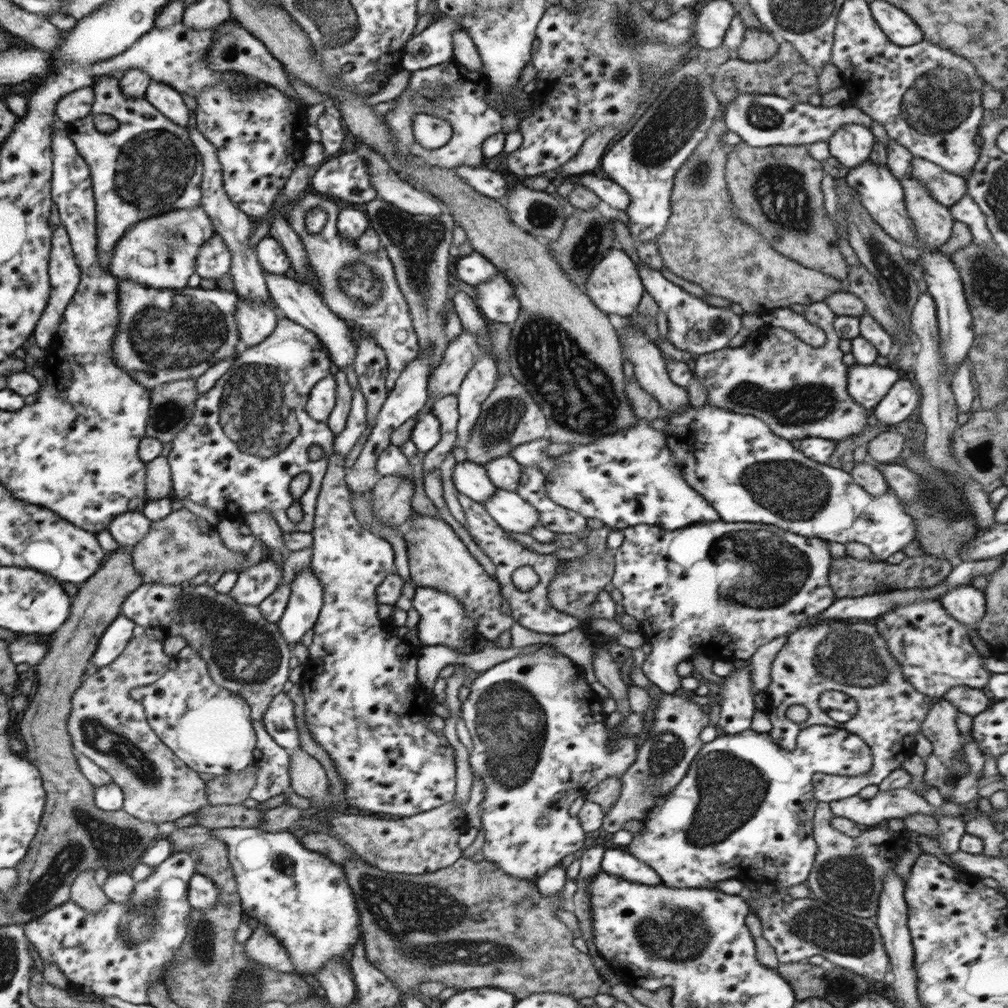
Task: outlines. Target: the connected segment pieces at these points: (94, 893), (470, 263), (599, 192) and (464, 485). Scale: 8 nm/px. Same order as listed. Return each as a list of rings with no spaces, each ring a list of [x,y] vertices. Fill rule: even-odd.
[[[92,869],[81,872],[71,886],[71,901],[88,912],[101,911],[110,901],[103,888],[96,883],[94,874]]]
[[[476,251],[460,257],[453,266],[453,273],[474,287],[481,282],[489,281],[497,272],[497,267]]]
[[[586,173],[573,178],[572,181],[575,185],[591,189],[600,198],[600,201],[605,201],[613,209],[628,210],[630,195],[612,179],[597,178],[592,173]]]
[[[469,460],[456,463],[452,473],[456,490],[469,496],[472,500],[482,503],[497,493],[485,466]]]

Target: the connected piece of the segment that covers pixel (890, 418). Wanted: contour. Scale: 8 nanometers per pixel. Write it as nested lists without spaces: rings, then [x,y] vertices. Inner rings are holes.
[[[902,377],[871,412],[877,422],[887,425],[898,424],[912,416],[920,399],[921,394],[912,386],[912,382]]]

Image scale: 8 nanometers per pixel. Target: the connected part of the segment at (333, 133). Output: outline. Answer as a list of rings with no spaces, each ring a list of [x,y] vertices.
[[[329,105],[325,112],[322,112],[315,121],[312,121],[321,132],[320,144],[324,149],[325,161],[336,157],[340,150],[340,146],[342,146],[344,134],[342,134],[340,127],[340,119],[340,112]]]

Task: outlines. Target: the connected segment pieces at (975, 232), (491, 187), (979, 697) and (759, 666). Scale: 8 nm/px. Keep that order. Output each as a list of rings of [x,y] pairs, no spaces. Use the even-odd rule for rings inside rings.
[[[964,195],[958,203],[950,207],[952,218],[968,226],[972,233],[974,245],[992,246],[995,242],[986,226],[985,214],[968,195]]]
[[[458,166],[454,168],[454,173],[460,179],[466,180],[466,183],[476,190],[476,192],[494,200],[504,198],[504,194],[508,194],[514,186],[511,180],[504,179],[503,174],[497,171],[489,170],[487,167],[478,166],[478,168],[470,168],[470,166]]]
[[[954,686],[943,694],[943,701],[953,705],[961,713],[976,717],[991,706],[993,699],[984,691],[968,686]]]
[[[778,636],[774,640],[770,640],[768,644],[762,644],[750,661],[750,669],[752,669],[752,687],[753,694],[757,695],[764,691],[772,682],[770,672],[772,672],[772,662],[776,658],[776,654],[782,650],[784,644],[788,641],[788,636]]]

